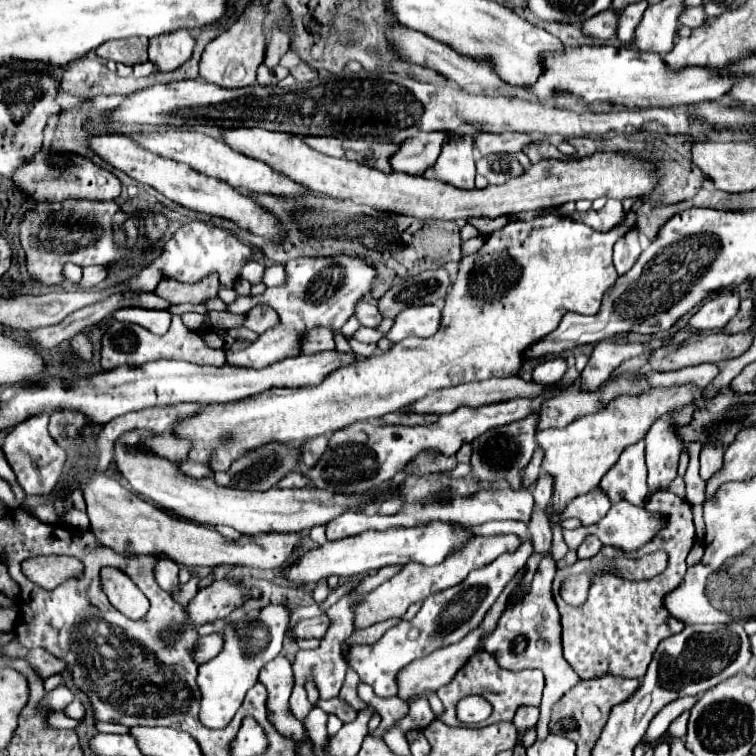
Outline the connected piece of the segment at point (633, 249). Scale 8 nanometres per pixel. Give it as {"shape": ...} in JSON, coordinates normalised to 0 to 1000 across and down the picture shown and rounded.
{"shape":[[[836,306],[812,324],[812,353],[815,353],[815,358],[820,364],[833,358],[839,353],[839,345],[847,340],[847,335],[849,335],[849,329],[844,321],[844,306]]]}

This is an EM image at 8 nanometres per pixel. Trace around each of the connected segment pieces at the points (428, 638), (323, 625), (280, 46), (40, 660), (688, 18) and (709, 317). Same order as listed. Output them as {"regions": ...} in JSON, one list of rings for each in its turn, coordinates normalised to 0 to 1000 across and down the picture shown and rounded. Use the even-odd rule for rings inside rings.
{"regions":[[[[696,716],[680,731],[669,731],[659,737],[646,750],[630,753],[611,769],[611,774],[601,774],[601,779],[590,779],[585,784],[569,787],[558,806],[550,811],[545,821],[529,821],[524,829],[513,832],[503,848],[492,853],[463,853],[463,882],[474,890],[479,903],[487,903],[500,922],[521,922],[526,919],[526,890],[542,874],[558,872],[577,858],[611,848],[624,832],[630,832],[643,808],[651,803],[664,779],[677,769],[685,753],[693,750],[698,737],[704,734],[704,718]]],[[[429,813],[415,816],[415,819],[399,819],[389,832],[389,843],[421,843],[421,845],[426,845],[434,829],[437,829],[437,819],[431,819]]],[[[360,38],[360,54],[352,65],[352,75],[349,75],[349,86],[354,91],[362,91],[370,81],[370,75],[381,67],[384,62],[384,54],[381,54],[381,46],[373,41],[373,38]]],[[[45,858],[37,861],[37,866],[32,869],[32,874],[37,874],[37,880],[42,882],[42,888],[53,896],[53,898],[63,898],[66,893],[82,890],[85,888],[85,877],[74,869],[69,869],[66,864],[58,864],[58,858]]],[[[907,9],[905,17],[897,22],[899,33],[907,33],[907,36],[913,36],[913,38],[921,38],[923,33],[929,33],[931,25],[934,25],[931,12],[918,12],[918,9]]],[[[952,388],[937,396],[910,425],[910,430],[921,435],[952,435],[958,433],[979,406],[979,396],[971,388]]]]}

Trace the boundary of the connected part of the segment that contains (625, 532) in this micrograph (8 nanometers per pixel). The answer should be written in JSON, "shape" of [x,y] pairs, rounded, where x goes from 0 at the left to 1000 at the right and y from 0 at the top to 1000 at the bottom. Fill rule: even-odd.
{"shape":[[[820,663],[815,668],[807,671],[807,676],[802,679],[802,684],[786,694],[778,694],[778,697],[765,697],[765,700],[746,700],[746,716],[754,726],[762,726],[778,708],[786,708],[791,710],[799,721],[810,721],[810,724],[817,724],[823,729],[841,729],[847,726],[849,721],[854,721],[857,716],[862,716],[862,710],[870,708],[870,702],[876,700],[876,694],[881,694],[881,681],[876,679],[860,679],[857,673],[849,673],[849,671],[839,671],[833,668],[831,663]]]}

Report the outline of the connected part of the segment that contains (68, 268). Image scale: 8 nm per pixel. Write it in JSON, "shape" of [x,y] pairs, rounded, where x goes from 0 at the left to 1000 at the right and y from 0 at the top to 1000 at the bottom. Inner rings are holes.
{"shape":[[[90,347],[85,352],[83,362],[87,366],[87,369],[93,370],[94,373],[104,374],[110,365],[110,354]]]}

